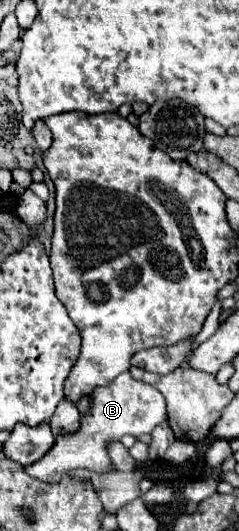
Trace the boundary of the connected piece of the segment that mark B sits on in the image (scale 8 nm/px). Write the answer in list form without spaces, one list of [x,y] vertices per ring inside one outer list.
[[[121,373],[105,387],[95,387],[91,393],[89,413],[81,415],[79,429],[73,433],[59,433],[55,439],[55,445],[49,449],[49,453],[39,459],[39,463],[33,463],[31,467],[25,467],[29,475],[35,479],[57,483],[61,479],[61,473],[71,469],[89,469],[93,473],[111,473],[115,471],[107,447],[111,441],[119,441],[123,435],[139,437],[145,433],[151,433],[159,423],[167,419],[165,413],[165,401],[155,391],[155,387],[137,381],[131,377],[131,373]]]

